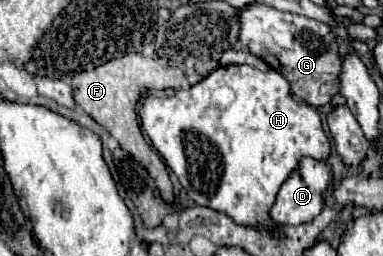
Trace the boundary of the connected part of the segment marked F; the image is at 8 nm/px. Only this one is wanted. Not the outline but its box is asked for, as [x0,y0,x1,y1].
[73,54,189,202]

